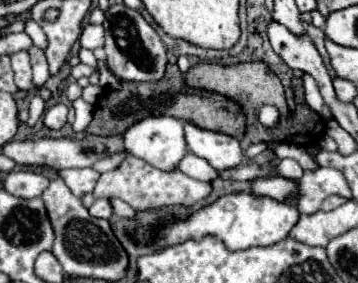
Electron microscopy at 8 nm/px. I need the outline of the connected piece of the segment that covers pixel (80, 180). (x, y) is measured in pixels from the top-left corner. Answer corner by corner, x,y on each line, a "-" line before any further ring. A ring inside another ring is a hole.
70,168
70,170
62,170
62,172
60,172
60,170
50,170
50,172
54,172
54,174
58,174
60,178
64,178
66,186
72,190
74,196
78,196
79,198
82,198
86,192
92,192
94,184
96,184
100,177
100,173
96,170
92,170
92,168
80,168
80,170
-
80,190
84,190
84,194
82,194

